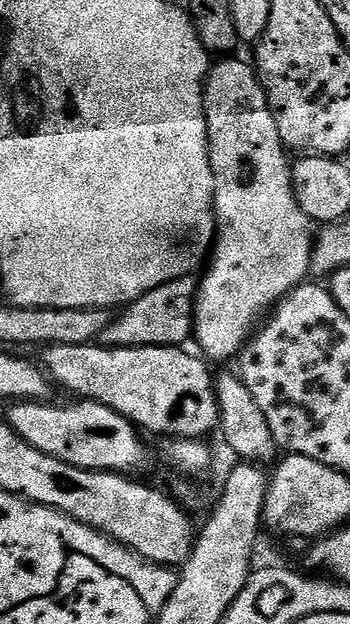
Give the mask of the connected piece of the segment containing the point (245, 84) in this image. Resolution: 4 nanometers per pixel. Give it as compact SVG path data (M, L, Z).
M224 56L217 62L220 63L209 69L204 83L208 151L216 181L216 240L203 271L204 279L198 282L194 316L194 342L204 349L203 357L213 363L235 359L265 315L309 277L314 241L314 223L300 210L292 191L290 154L278 136L278 124L274 124L260 75L236 56Z

